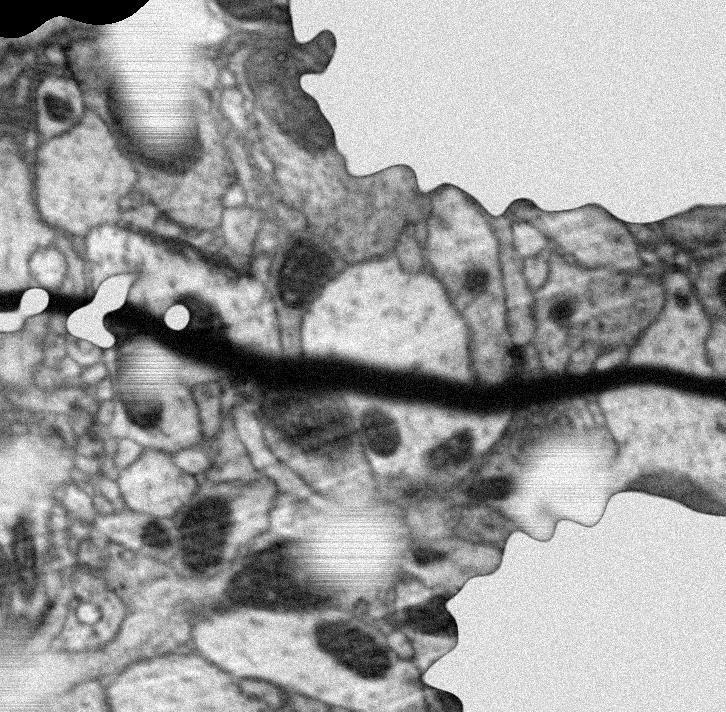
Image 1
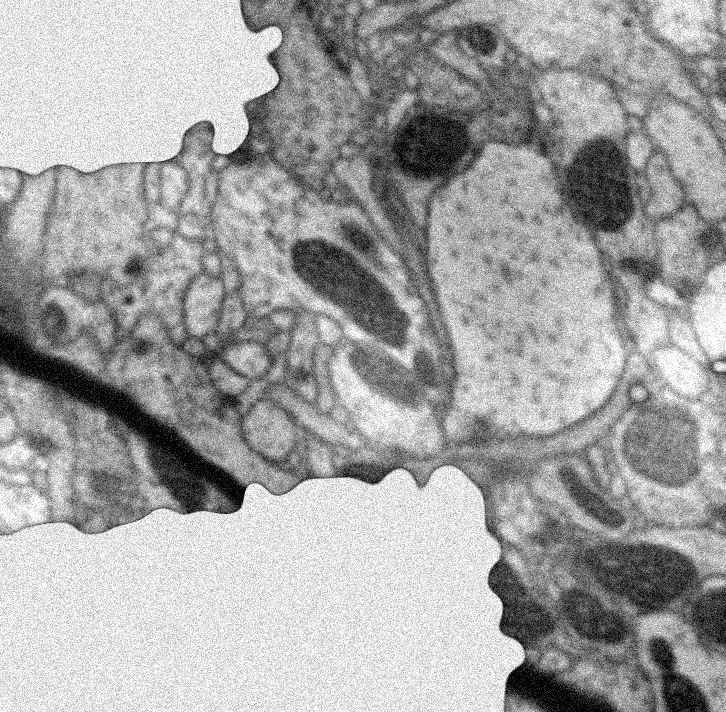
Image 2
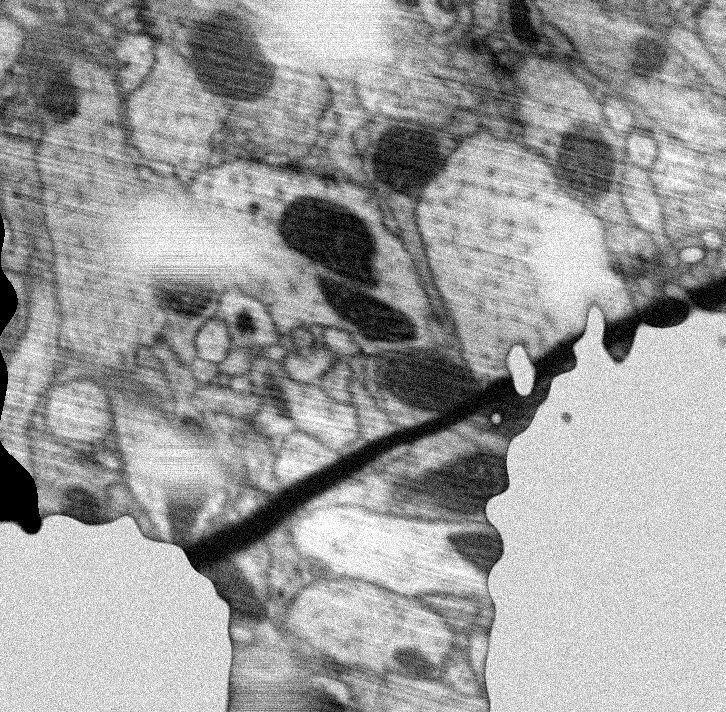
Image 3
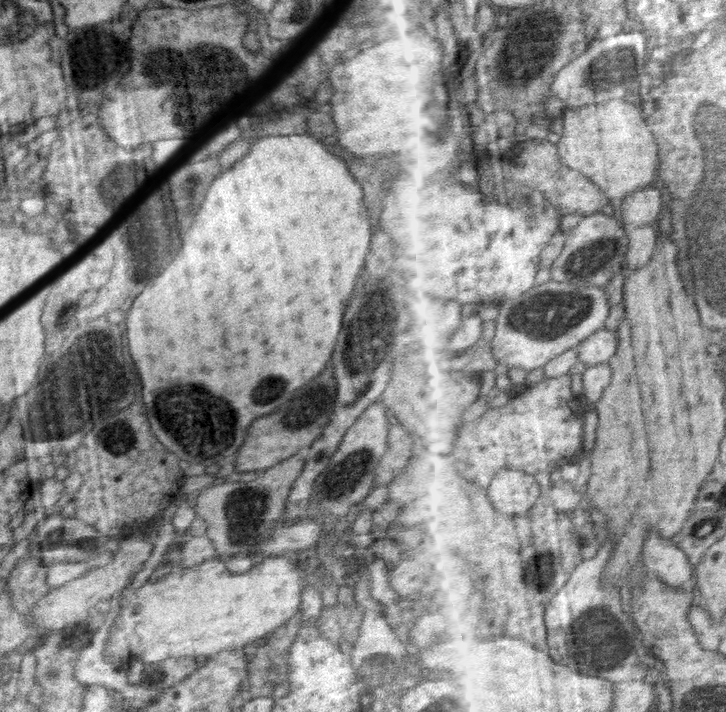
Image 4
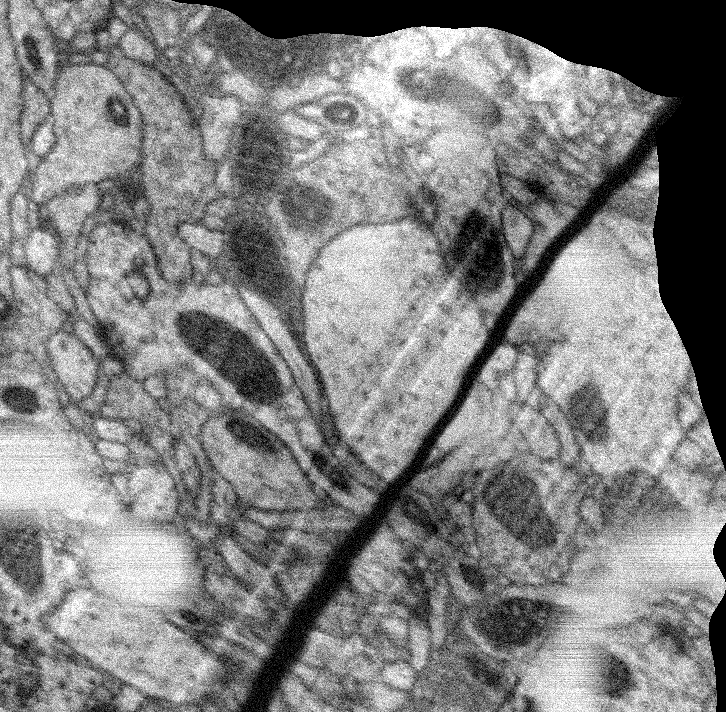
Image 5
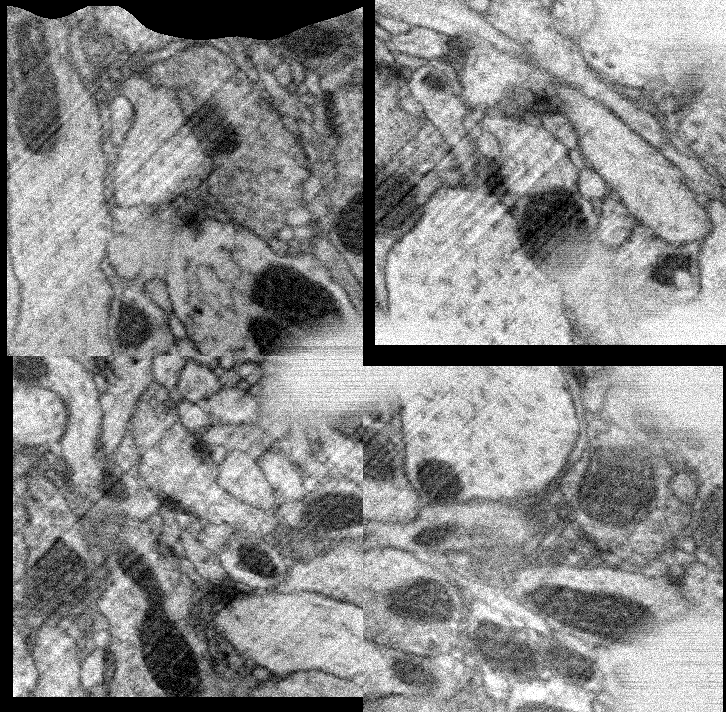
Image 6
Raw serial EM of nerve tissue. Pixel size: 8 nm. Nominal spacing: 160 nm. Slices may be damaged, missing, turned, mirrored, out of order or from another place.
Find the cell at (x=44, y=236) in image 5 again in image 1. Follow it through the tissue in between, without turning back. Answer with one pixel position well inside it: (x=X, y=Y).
(x=50, y=267)

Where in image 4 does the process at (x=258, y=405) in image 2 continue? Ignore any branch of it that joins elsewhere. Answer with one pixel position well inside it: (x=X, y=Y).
(x=511, y=492)

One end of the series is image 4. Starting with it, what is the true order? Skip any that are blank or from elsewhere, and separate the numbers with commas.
4, 1, 3, 6, 2, 5

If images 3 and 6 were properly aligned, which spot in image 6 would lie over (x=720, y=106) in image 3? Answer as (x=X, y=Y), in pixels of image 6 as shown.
(x=694, y=195)

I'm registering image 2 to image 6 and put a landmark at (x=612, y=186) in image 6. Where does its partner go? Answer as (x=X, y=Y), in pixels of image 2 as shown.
(x=657, y=149)

